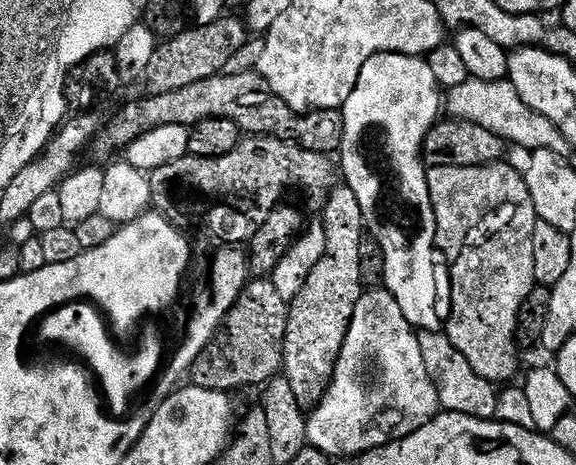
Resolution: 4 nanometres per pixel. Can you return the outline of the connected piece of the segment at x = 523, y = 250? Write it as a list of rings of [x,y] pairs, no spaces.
[[[510,236],[503,242],[500,238],[488,238],[481,246],[475,244],[469,245],[463,250],[458,257],[451,263],[452,266],[452,311],[446,314],[446,333],[450,344],[454,344],[454,348],[458,348],[458,352],[462,352],[462,356],[466,356],[466,361],[470,363],[470,368],[474,368],[474,372],[478,372],[478,376],[482,376],[486,380],[490,380],[494,384],[508,384],[512,377],[520,370],[520,350],[518,345],[517,331],[520,328],[519,314],[524,306],[529,305],[532,290],[537,289],[536,277],[534,276],[534,244],[531,237],[524,236],[521,242],[517,238]]]

